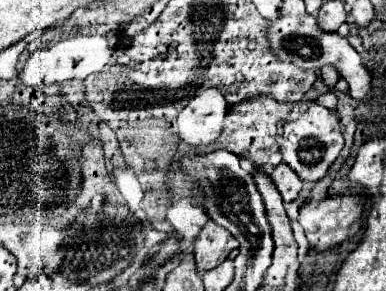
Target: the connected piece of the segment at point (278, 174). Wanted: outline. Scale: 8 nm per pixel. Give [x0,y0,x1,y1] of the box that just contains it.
[270,163,302,201]

